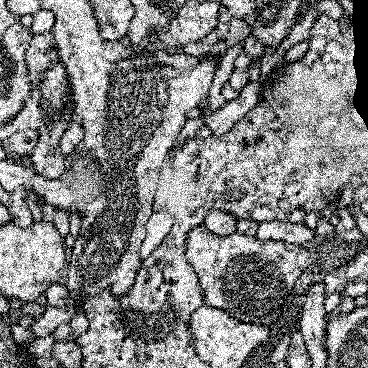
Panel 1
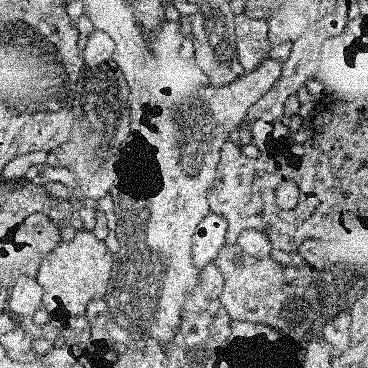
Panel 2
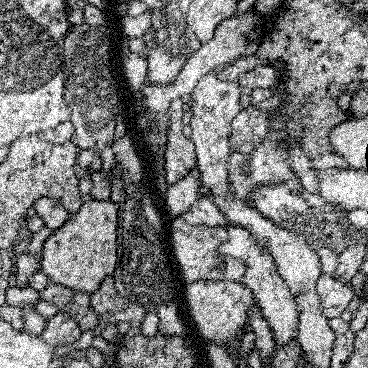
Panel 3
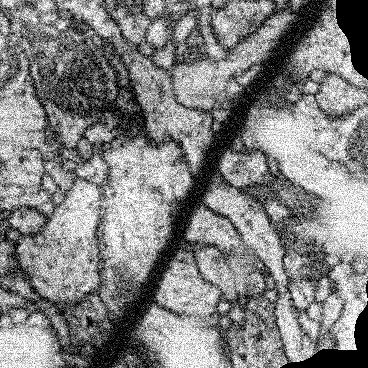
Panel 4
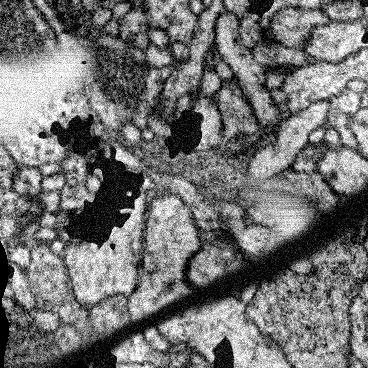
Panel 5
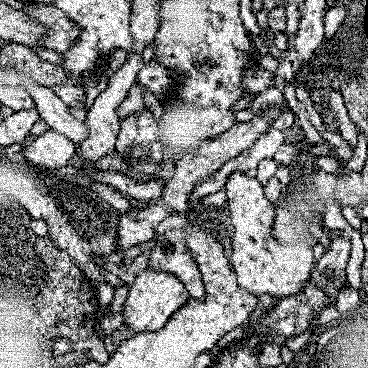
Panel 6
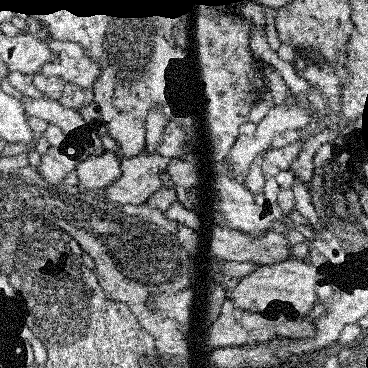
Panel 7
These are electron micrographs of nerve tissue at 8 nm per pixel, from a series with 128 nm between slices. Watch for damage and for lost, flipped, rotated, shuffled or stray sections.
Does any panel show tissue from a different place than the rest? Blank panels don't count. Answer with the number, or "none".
none

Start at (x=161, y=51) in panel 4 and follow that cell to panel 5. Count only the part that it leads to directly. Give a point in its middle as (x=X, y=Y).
(x=211, y=84)

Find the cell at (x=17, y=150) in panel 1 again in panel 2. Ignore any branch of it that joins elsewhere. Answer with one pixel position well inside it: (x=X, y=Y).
(x=63, y=158)

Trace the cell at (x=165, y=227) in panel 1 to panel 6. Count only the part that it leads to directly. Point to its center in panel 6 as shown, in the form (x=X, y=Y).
(x=50, y=108)

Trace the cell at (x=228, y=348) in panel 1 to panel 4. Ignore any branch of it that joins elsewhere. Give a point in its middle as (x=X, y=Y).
(x=172, y=281)

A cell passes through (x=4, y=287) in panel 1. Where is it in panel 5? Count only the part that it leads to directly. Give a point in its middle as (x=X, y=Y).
(x=108, y=261)

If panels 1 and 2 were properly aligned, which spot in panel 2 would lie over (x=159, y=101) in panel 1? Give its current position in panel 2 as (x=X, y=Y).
(x=209, y=124)

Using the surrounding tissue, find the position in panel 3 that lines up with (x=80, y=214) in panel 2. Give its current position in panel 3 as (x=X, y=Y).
(x=83, y=190)

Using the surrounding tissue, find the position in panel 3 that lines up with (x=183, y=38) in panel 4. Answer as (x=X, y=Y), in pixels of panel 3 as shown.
(x=163, y=37)

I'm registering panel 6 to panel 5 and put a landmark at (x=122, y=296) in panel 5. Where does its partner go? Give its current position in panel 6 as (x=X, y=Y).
(x=252, y=299)

